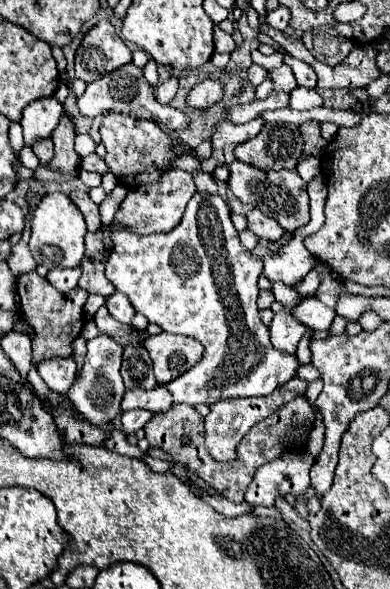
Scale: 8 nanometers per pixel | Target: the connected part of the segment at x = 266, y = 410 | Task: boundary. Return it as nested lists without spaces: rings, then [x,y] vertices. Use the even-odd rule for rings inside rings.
[[[292,378],[288,380],[284,386],[280,386],[276,392],[272,392],[270,396],[262,396],[262,398],[230,398],[224,402],[216,402],[210,406],[210,414],[206,416],[206,446],[208,452],[218,460],[218,462],[228,462],[232,460],[232,456],[236,454],[236,446],[238,446],[238,438],[242,438],[256,422],[268,418],[270,414],[274,414],[280,406],[284,406],[286,402],[294,400],[296,396],[304,396],[308,390],[308,382],[300,380],[300,378]]]

